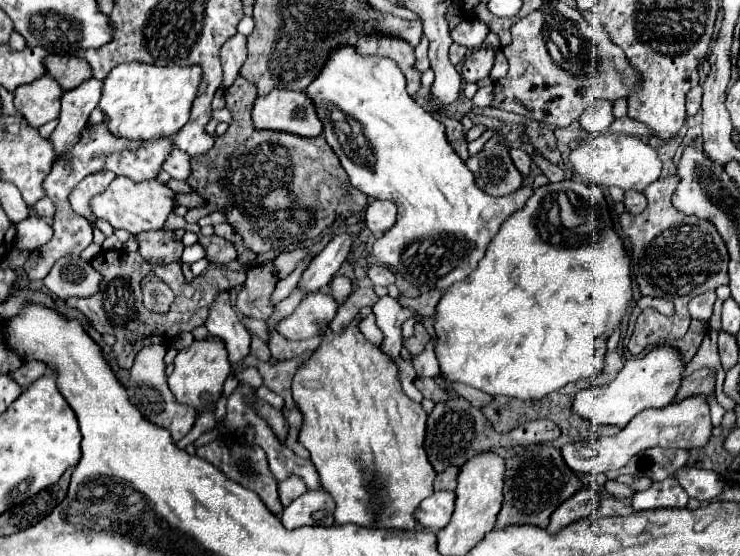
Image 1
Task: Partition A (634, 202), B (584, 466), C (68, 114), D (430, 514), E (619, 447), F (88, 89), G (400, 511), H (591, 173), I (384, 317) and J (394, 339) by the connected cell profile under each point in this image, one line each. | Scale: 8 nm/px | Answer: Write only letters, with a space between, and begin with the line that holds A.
A
B E
C F
D
G
H
I J

